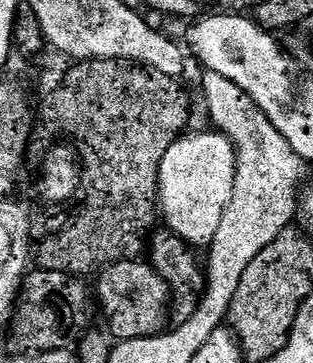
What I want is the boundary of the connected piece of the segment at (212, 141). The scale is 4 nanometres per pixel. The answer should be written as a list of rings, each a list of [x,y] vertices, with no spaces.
[[[207,129],[204,135],[184,134],[176,139],[165,153],[165,161],[161,161],[159,170],[159,209],[166,230],[180,235],[196,249],[210,248],[213,237],[217,237],[217,229],[221,225],[221,217],[225,217],[225,209],[229,205],[229,197],[233,197],[233,181],[235,180],[235,147],[226,135],[214,129]]]

